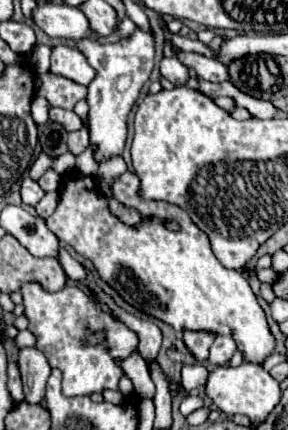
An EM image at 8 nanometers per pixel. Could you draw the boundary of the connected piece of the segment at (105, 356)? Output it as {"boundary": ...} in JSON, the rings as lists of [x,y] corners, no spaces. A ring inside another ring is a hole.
{"boundary":[[[26,282],[22,284],[20,292],[24,316],[28,318],[28,330],[36,336],[34,348],[38,348],[48,358],[52,368],[62,372],[62,394],[72,398],[90,396],[104,390],[118,390],[118,382],[124,376],[118,360],[124,360],[138,350],[138,334],[112,314],[102,312],[98,302],[78,284],[64,286],[58,292],[48,292],[38,282]],[[98,330],[106,330],[104,338],[94,346],[86,346],[86,336]]]}

